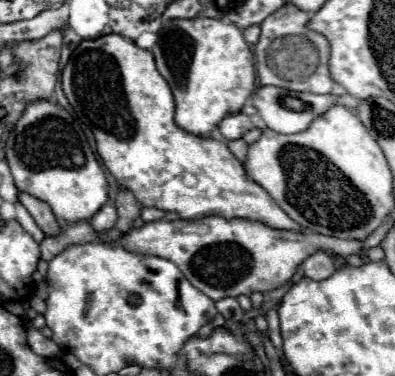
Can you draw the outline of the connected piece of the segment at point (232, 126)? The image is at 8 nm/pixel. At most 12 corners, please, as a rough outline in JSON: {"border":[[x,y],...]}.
{"border":[[244,113],[228,115],[218,131],[228,141],[240,139],[254,123]]}

